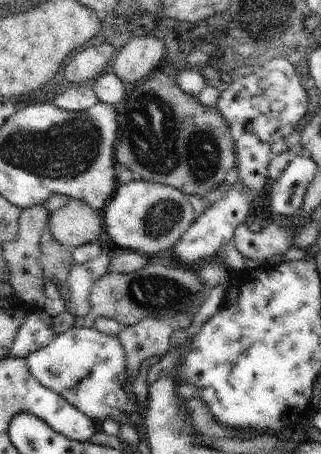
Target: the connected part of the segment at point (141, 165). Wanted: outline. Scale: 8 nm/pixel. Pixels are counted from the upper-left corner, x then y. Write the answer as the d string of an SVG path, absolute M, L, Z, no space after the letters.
M152 72L146 76L140 86L136 86L124 100L124 118L120 118L122 132L118 130L118 142L116 142L116 162L126 166L136 180L146 180L154 184L164 184L180 190L188 198L192 196L210 196L210 192L218 190L226 178L234 172L234 142L230 138L230 126L224 122L222 114L216 106L204 106L198 98L186 94L176 84L176 78Z

